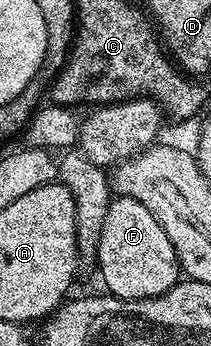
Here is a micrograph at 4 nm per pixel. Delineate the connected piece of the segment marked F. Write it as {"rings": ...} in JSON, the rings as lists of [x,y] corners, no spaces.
{"rings":[[[118,195],[110,199],[107,218],[103,218],[103,234],[99,234],[96,267],[101,268],[104,291],[120,300],[155,298],[179,283],[175,246],[171,246],[167,230],[155,222],[155,214],[134,196]]]}

